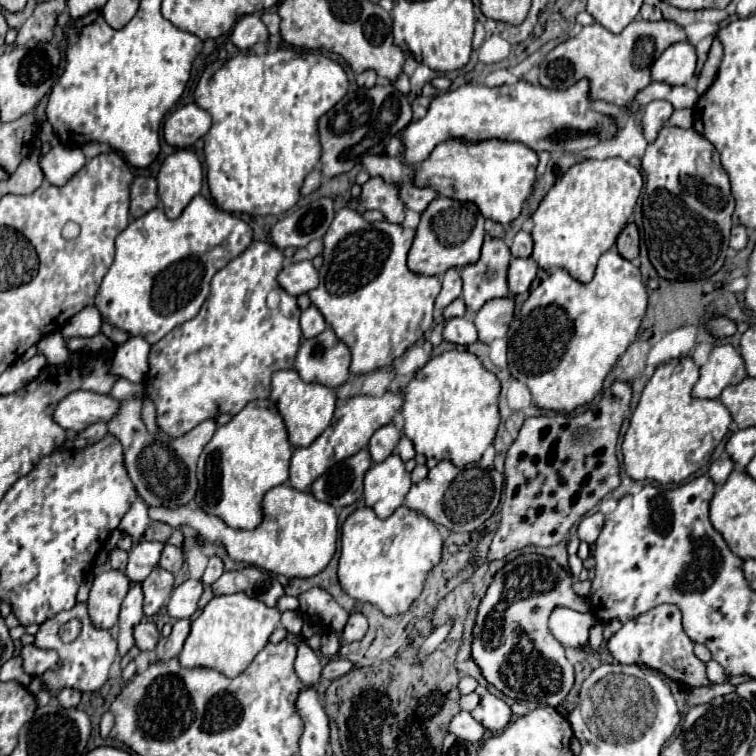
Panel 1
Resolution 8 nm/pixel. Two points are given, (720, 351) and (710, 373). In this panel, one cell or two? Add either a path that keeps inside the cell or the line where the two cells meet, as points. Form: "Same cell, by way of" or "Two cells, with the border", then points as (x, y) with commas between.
Same cell, by way of (712, 364)

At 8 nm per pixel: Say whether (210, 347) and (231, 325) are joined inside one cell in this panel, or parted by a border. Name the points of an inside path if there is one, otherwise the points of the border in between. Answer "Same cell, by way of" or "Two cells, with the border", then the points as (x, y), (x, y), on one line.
Same cell, by way of (215, 345)

